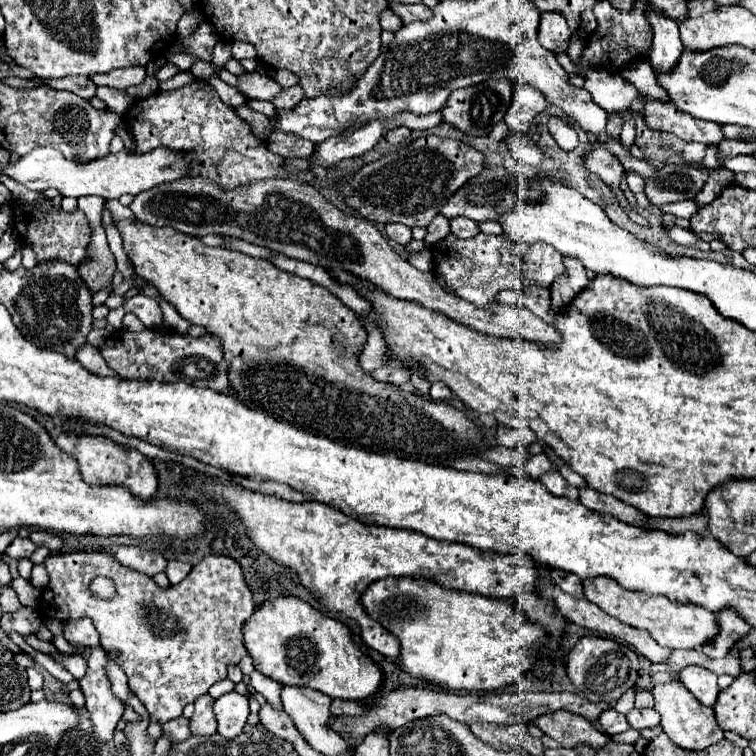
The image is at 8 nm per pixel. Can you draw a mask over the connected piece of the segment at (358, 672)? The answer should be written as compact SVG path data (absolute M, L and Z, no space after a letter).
M300 598L266 600L256 608L242 632L256 670L280 684L308 686L340 700L366 700L380 688L380 668L354 646L350 630L342 622L322 616Z

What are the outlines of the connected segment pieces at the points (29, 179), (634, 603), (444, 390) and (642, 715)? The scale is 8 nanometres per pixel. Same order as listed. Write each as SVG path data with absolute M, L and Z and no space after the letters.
M160 146L148 154L132 154L128 150L120 150L118 154L108 154L102 160L94 160L86 164L66 160L56 148L34 148L16 164L12 166L8 164L4 174L24 184L30 190L44 192L48 188L56 188L62 196L80 198L80 196L92 194L104 200L112 200L112 198L120 198L122 194L136 196L158 184L178 180L186 172L188 164L190 164L190 156L184 156L180 152L174 152L170 148L160 148Z
M604 576L588 578L588 580L584 580L584 590L586 590L586 598L590 602L594 602L596 606L600 606L604 612L618 618L624 624L630 624L640 630L648 630L658 644L662 644L670 650L702 648L704 644L714 640L714 636L718 636L718 632L720 632L718 618L712 612L706 612L702 606L676 604L676 602L668 600L666 596L648 596L642 592L632 592L632 590L622 588L612 578L604 578Z
M432 382L432 388L430 388L430 398L432 400L450 400L450 388L444 384L444 382Z
M634 708L634 710L630 710L630 712L626 714L626 718L628 718L628 722L630 722L630 726L632 726L634 730L652 728L652 726L660 724L660 716L658 716L658 712L656 712L654 708L642 708L642 710Z

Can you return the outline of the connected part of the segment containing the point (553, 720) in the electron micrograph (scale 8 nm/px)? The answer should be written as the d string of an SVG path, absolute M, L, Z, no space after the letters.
M566 710L538 716L532 724L536 724L544 734L560 742L560 746L564 748L576 748L578 744L586 744L598 750L612 740L608 734L596 730L588 718Z

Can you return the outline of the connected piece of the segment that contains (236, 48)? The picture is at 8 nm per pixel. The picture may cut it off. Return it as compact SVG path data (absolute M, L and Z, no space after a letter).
M232 42L232 56L236 60L242 60L242 58L256 58L256 50L250 42Z

